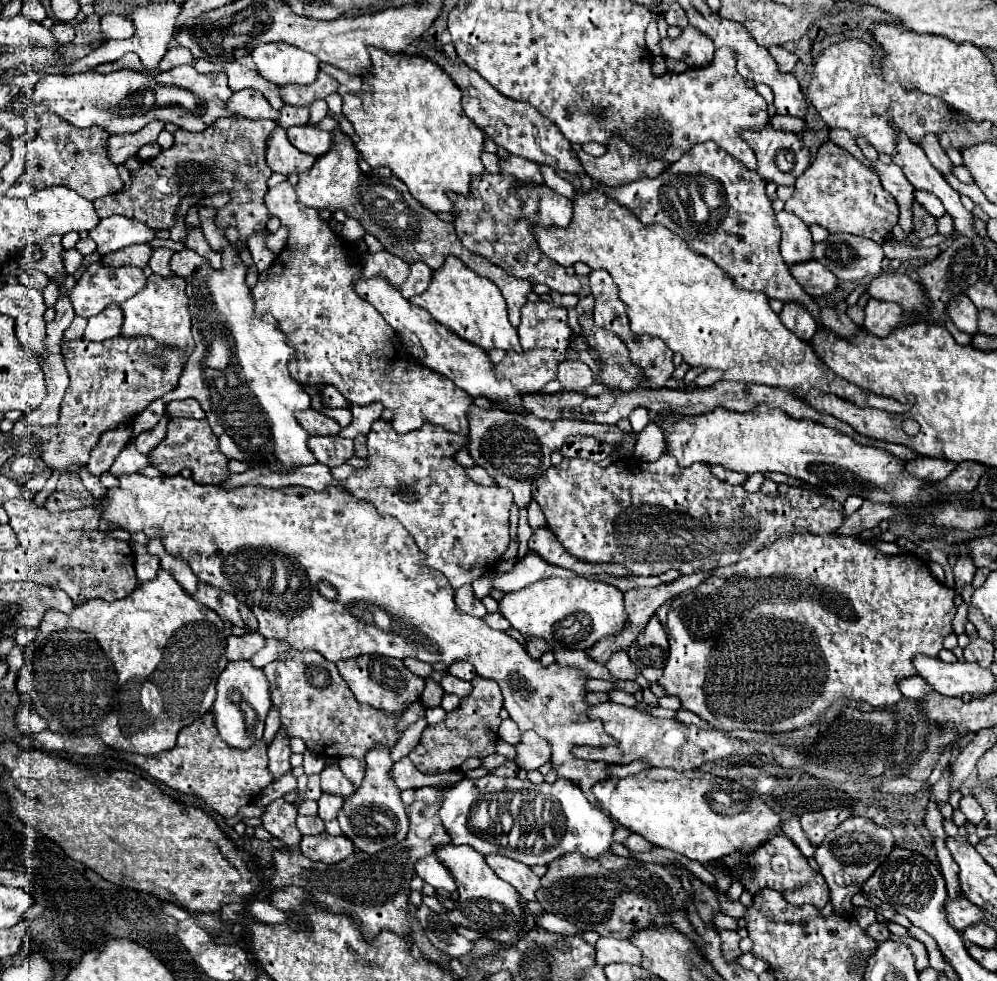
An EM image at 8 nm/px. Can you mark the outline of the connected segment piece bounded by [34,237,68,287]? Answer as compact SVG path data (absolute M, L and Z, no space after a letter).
M50 237L50 241L42 243L42 259L34 263L34 269L44 271L52 281L56 281L60 287L64 283L64 279L68 277L64 263L62 263L62 245L60 245L60 237Z

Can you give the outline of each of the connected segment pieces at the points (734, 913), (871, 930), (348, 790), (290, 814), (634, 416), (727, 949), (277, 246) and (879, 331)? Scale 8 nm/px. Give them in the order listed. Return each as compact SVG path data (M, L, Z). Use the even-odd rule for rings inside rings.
M722 897L720 899L720 905L722 905L722 913L726 913L726 915L730 915L734 919L742 919L746 915L746 907L740 901L738 903L732 903L726 897Z
M872 923L868 929L866 929L866 933L868 935L872 935L876 941L886 941L888 937L890 937L890 931L888 931L888 927L886 925L882 925L882 923Z
M338 765L334 767L326 767L320 773L322 779L322 791L330 793L330 795L340 795L340 797L350 797L354 793L354 785L344 777L344 773L338 769Z
M276 799L266 807L266 811L260 819L262 819L262 827L270 835L278 837L288 847L292 847L292 845L298 845L302 839L302 835L296 827L296 815L298 813L292 803L284 801L284 799Z
M638 407L638 409L634 409L632 413L630 413L630 425L632 425L632 431L634 433L640 433L644 427L646 427L646 423L650 421L650 413L648 413L648 409L642 409L642 407Z
M716 929L720 939L722 939L722 955L726 961L734 963L742 953L740 953L740 947L738 947L738 941L740 941L740 935L736 931L728 931L728 929Z
M280 227L276 233L272 233L272 235L266 237L266 247L268 247L272 253L278 253L278 251L282 251L282 247L286 245L286 239L288 239L288 229L286 229L286 227Z
M870 299L868 305L864 307L864 329L876 337L886 337L892 333L894 327L898 327L900 317L902 317L902 307L896 303L886 303L886 301L876 301Z

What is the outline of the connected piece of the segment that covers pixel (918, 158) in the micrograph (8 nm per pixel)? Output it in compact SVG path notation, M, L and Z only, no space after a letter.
M900 133L898 139L898 153L892 157L892 161L904 171L906 179L914 185L918 191L934 193L946 207L946 213L954 219L954 227L958 235L966 237L980 237L974 229L974 215L964 209L960 203L960 195L948 185L948 181L938 173L930 161L926 161L926 153L914 143L908 141L906 135Z

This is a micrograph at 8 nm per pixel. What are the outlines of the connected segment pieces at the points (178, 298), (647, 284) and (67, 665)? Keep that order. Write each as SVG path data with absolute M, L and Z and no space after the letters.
M150 275L148 285L138 291L134 297L120 305L124 313L124 325L120 335L122 337L152 337L160 345L166 345L178 353L182 353L184 363L194 353L194 339L192 339L192 317L188 313L188 295L186 295L186 281L182 277L158 277Z
M590 189L586 195L578 191L574 199L574 217L568 227L552 227L548 231L534 227L534 233L538 247L560 265L570 267L574 261L582 261L592 269L606 269L620 289L620 299L628 305L630 329L636 335L660 337L674 353L680 353L690 367L702 367L704 371L720 369L724 371L722 381L758 383L802 393L820 389L840 399L848 399L850 383L832 373L826 363L816 357L810 343L798 339L782 325L764 293L738 289L714 261L690 251L670 229L662 225L642 225L630 209L622 207L618 201L606 199L600 189Z
M160 569L158 577L154 581L140 583L140 587L136 587L128 597L124 597L120 601L110 603L110 601L102 601L102 599L90 599L90 601L78 603L70 613L48 609L40 627L38 627L36 639L32 641L32 645L28 645L24 649L26 665L20 669L22 671L22 677L20 677L22 685L18 683L18 691L24 693L32 701L34 711L42 719L46 719L48 729L78 729L80 735L98 735L100 741L116 753L158 755L158 753L168 751L176 745L176 735L182 727L190 725L194 719L198 719L200 715L210 711L214 697L216 697L216 679L228 663L228 659L226 659L226 637L228 637L226 623L212 609L204 607L202 603L194 601L192 595L182 591L182 585L172 577L170 571Z

